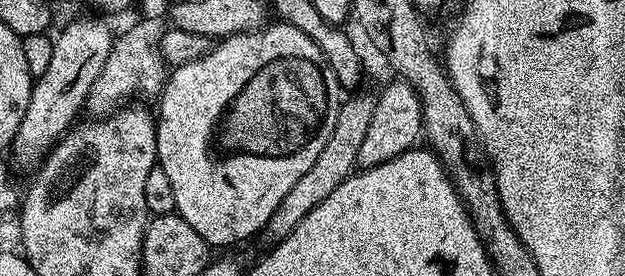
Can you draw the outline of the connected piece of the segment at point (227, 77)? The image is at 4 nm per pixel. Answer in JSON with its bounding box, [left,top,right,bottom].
[156,21,342,249]

